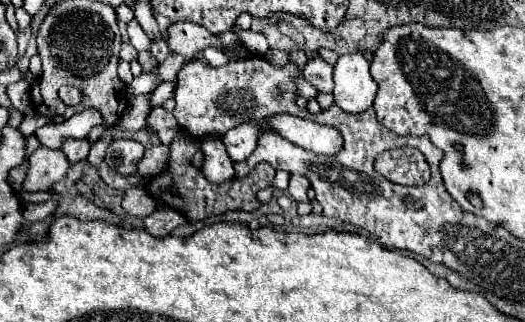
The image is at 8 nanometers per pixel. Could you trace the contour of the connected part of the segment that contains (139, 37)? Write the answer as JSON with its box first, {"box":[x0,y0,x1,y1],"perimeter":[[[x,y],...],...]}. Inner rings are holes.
{"box":[127,19,151,51],"perimeter":[[[133,19],[127,25],[127,35],[129,35],[129,43],[137,49],[137,51],[149,51],[151,49],[151,39],[145,35],[145,31],[141,29],[141,25],[137,23],[137,19]]]}

